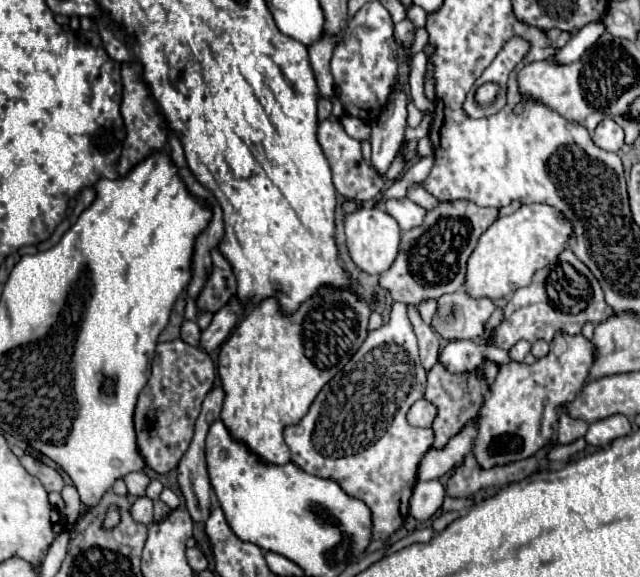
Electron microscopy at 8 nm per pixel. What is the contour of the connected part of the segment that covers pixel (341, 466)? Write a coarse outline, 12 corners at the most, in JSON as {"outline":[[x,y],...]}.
{"outline":[[407,305],[285,429],[291,461],[405,523],[432,428]]}

